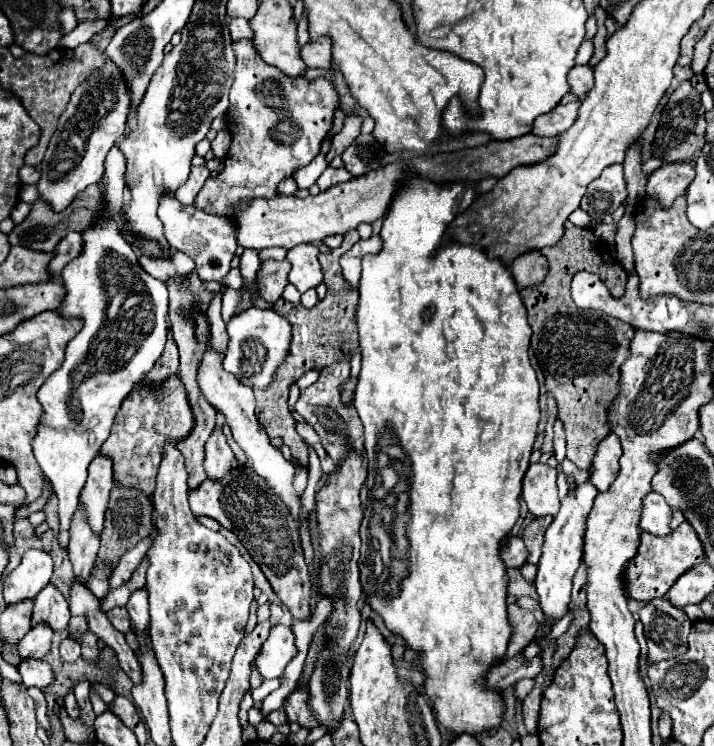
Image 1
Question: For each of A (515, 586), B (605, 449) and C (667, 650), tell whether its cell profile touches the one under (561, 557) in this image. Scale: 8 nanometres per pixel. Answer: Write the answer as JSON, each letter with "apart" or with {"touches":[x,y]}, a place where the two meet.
{"A":{"touches":[536,591]},"B":{"touches":[594,485]},"C":"apart"}

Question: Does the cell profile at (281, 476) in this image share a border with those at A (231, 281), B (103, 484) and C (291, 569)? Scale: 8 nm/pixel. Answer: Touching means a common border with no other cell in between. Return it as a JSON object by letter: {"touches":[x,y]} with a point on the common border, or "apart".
{"A":"apart","B":"apart","C":{"touches":[279,495]}}

